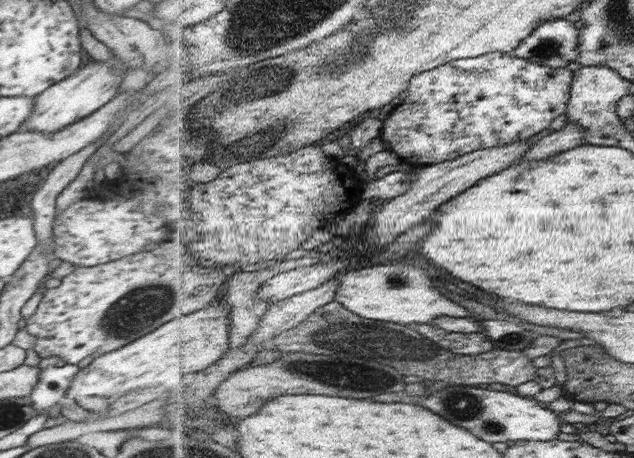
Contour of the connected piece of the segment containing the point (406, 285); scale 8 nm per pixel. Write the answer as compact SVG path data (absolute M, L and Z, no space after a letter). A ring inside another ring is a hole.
M380 263L357 270L345 271L339 275L337 300L345 304L354 314L366 319L417 325L434 324L442 315L470 317L470 309L442 295L436 289L434 279L426 269L414 265L388 265Z

